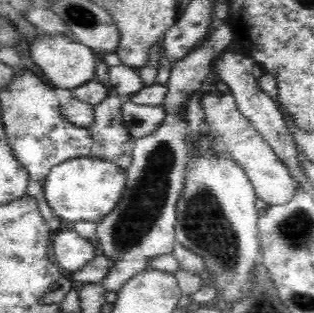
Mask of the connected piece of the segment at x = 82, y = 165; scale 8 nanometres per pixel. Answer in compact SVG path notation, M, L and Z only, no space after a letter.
M91 156L80 157L66 160L50 171L43 186L43 195L61 220L69 223L80 220L97 222L118 206L126 184L127 171L121 169L117 163Z

